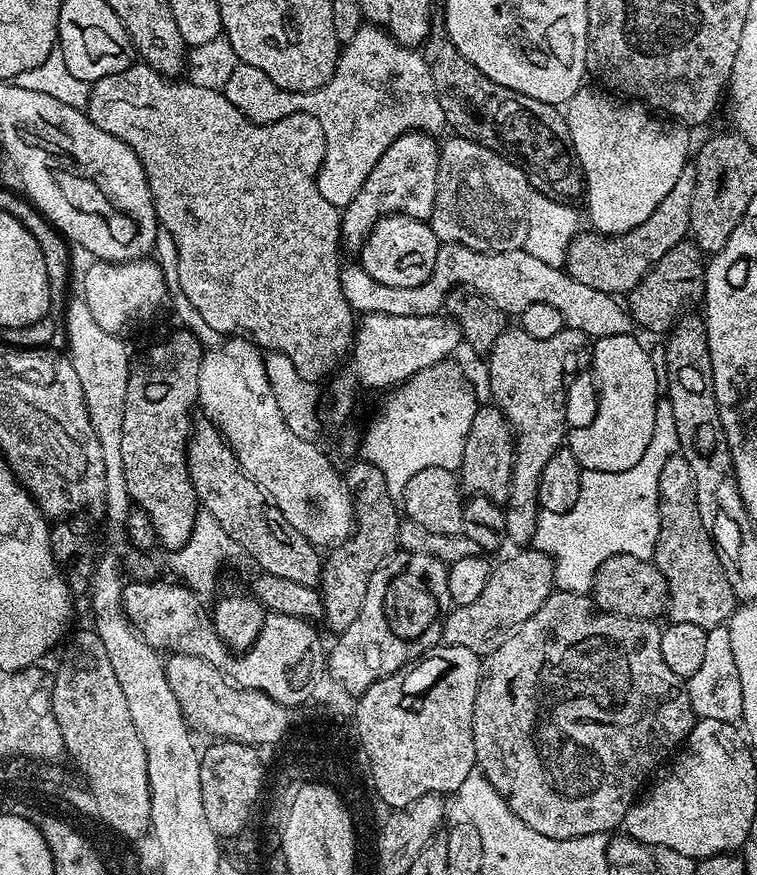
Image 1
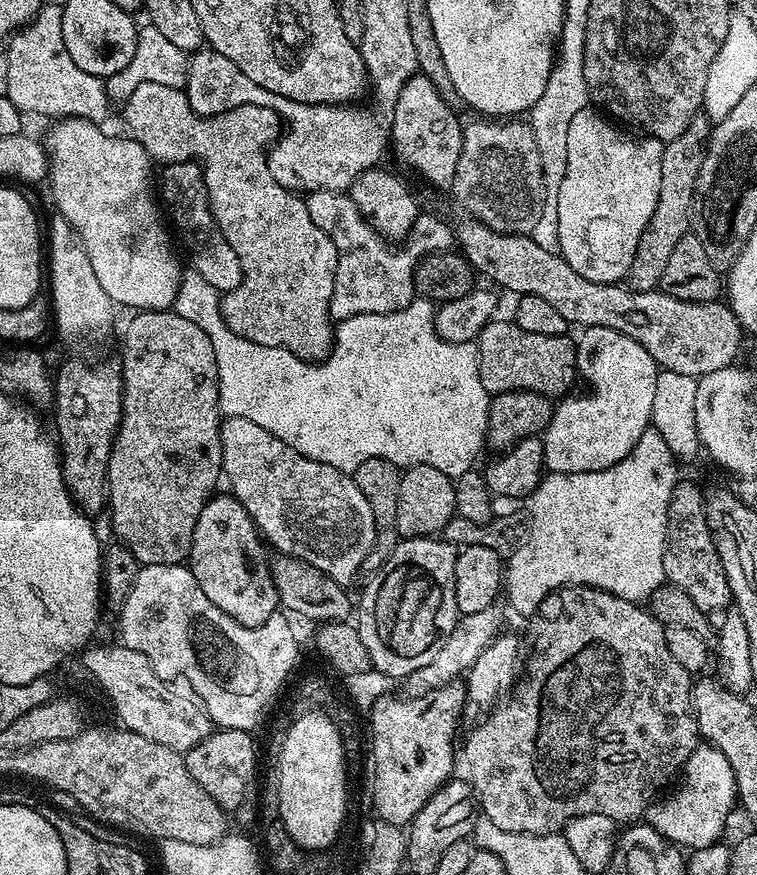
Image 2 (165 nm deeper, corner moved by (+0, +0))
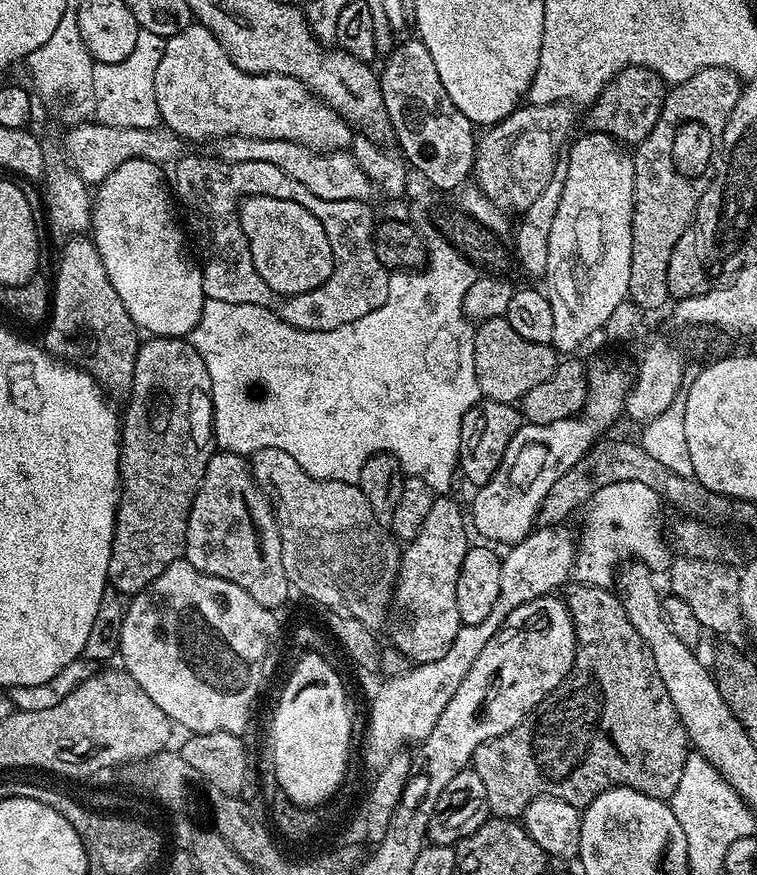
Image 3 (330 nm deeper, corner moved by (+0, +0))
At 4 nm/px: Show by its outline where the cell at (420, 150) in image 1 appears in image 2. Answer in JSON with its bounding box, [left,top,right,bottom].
[391,75,462,189]

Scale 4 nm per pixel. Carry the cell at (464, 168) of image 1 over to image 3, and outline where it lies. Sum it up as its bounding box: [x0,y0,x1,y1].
[473,103,576,214]

